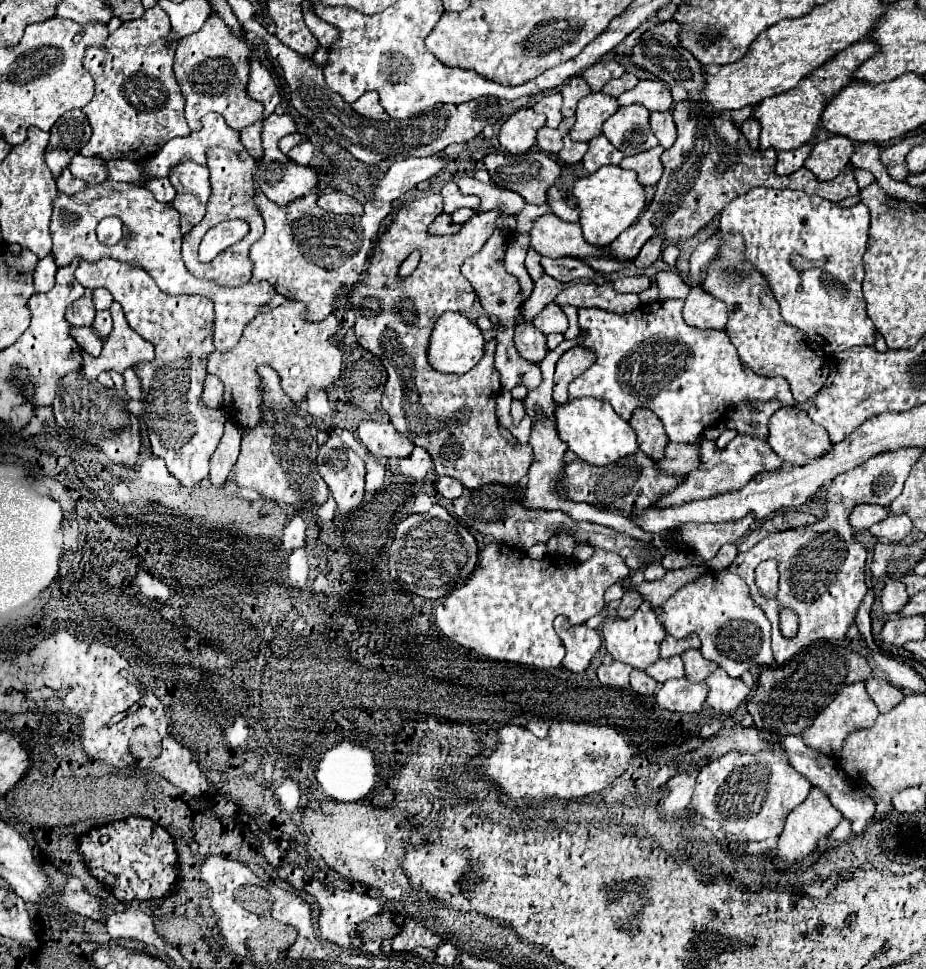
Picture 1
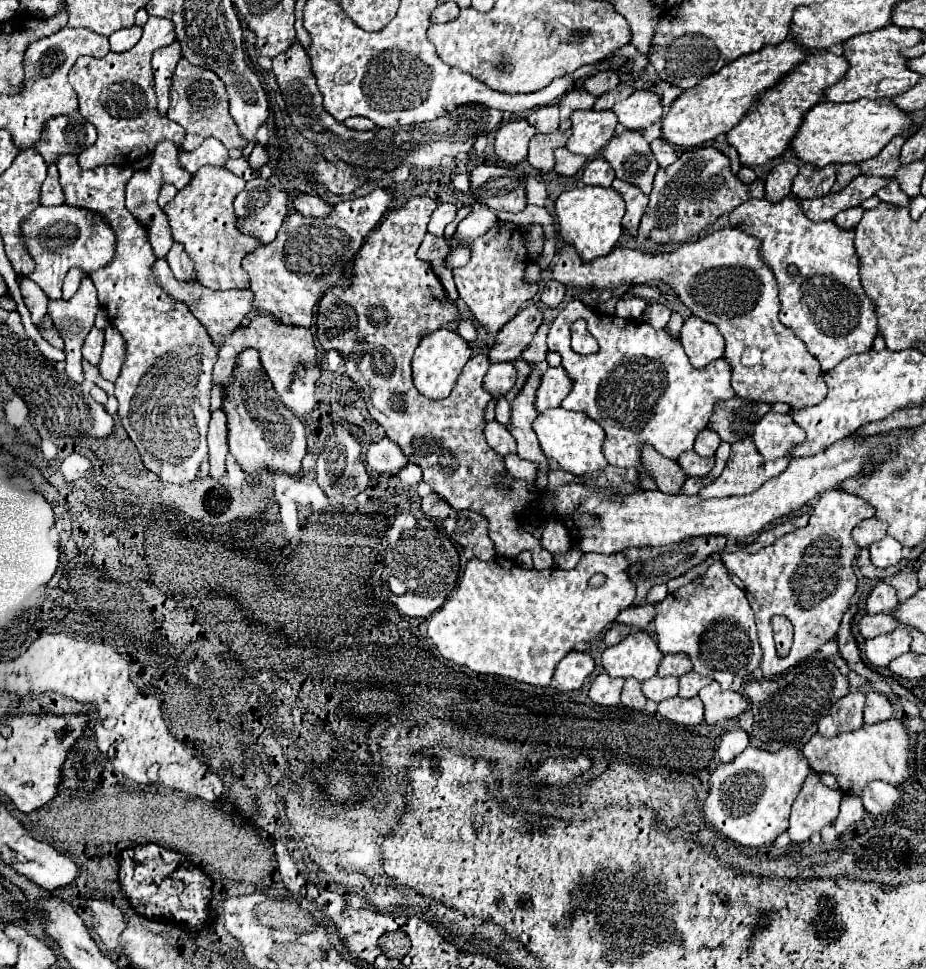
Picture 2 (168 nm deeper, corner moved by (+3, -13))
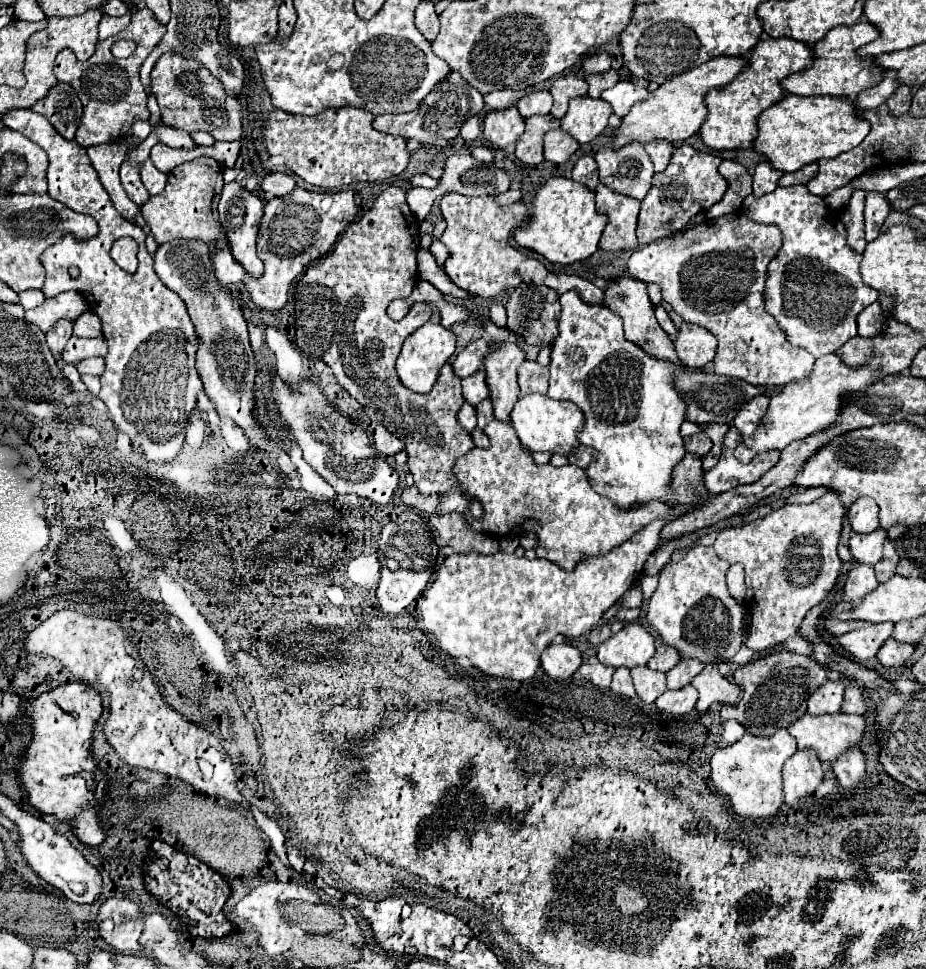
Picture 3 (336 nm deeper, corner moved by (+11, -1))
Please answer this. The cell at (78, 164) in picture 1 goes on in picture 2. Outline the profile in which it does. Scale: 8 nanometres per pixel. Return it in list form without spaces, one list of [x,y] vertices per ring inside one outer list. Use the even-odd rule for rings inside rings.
[[[72,154],[60,156],[56,164],[64,204],[86,208],[94,214],[98,212],[108,224],[112,224],[116,234],[116,254],[112,262],[92,274],[86,274],[80,268],[68,270],[62,296],[70,300],[76,294],[80,280],[84,276],[92,278],[100,306],[106,310],[110,324],[126,341],[126,358],[120,376],[114,382],[122,426],[150,472],[162,482],[186,486],[196,480],[200,464],[208,456],[206,432],[218,348],[188,306],[168,298],[168,294],[152,282],[152,262],[156,262],[156,256],[146,238],[144,226],[140,226],[124,206],[124,190],[126,182],[132,178],[132,168],[110,164],[82,170],[78,158]]]

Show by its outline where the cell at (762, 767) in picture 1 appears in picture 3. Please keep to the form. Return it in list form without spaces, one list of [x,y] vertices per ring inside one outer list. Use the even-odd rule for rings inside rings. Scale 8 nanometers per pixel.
[[[778,730],[774,736],[768,738],[760,738],[760,736],[752,736],[752,734],[744,734],[742,740],[738,740],[732,746],[726,748],[718,748],[710,760],[712,766],[712,784],[716,790],[720,790],[720,794],[724,794],[726,798],[730,798],[730,806],[736,812],[736,818],[748,818],[748,820],[758,820],[758,818],[770,818],[778,812],[778,808],[782,806],[782,766],[784,762],[796,754],[796,738],[792,738],[788,734],[788,730]]]

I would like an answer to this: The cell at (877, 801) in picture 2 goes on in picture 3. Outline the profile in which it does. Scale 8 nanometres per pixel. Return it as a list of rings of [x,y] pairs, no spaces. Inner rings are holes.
[[[852,750],[852,754],[846,754],[844,758],[840,758],[840,762],[836,762],[836,766],[832,768],[842,788],[856,788],[868,776],[866,758],[860,750]]]

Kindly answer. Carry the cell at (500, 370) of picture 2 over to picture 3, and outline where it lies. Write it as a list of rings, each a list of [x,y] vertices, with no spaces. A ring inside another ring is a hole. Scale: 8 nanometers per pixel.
[[[484,368],[462,380],[462,394],[464,394],[466,402],[470,402],[474,406],[490,396],[490,388],[486,384],[486,370]]]

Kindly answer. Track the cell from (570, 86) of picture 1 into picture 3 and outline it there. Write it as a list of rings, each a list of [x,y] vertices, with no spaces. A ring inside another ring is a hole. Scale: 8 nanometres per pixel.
[[[562,74],[558,76],[552,86],[550,94],[554,96],[554,106],[552,106],[552,116],[562,118],[568,108],[568,100],[576,96],[584,96],[588,92],[588,82],[584,78],[578,78],[576,74]]]

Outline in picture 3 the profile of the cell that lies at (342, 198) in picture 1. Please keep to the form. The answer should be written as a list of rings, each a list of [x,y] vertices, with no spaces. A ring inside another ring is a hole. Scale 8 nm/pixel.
[[[270,174],[262,180],[260,188],[270,196],[286,196],[296,188],[296,182],[288,174]]]

